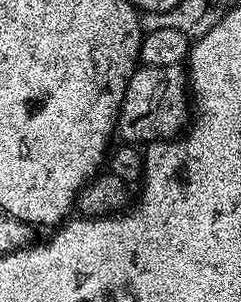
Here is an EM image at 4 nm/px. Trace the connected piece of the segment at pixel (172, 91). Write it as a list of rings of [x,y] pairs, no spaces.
[[[181,65],[137,67],[126,86],[115,131],[123,143],[140,146],[145,142],[165,142],[179,137],[190,120],[190,85]]]

